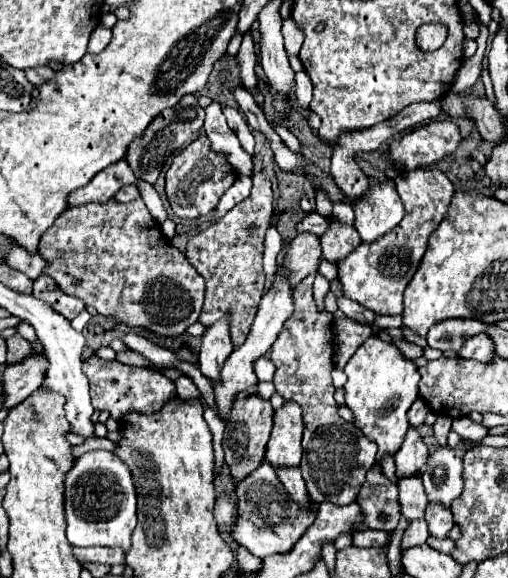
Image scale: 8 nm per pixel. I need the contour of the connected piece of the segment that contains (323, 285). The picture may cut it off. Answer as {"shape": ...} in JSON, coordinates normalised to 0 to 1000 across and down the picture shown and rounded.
{"shape":[[[624,472],[624,479],[620,479],[620,497],[616,497],[620,503],[620,514],[624,514],[624,524],[636,531],[636,514],[640,514],[640,507],[648,503],[648,486],[632,476],[632,472]]]}

